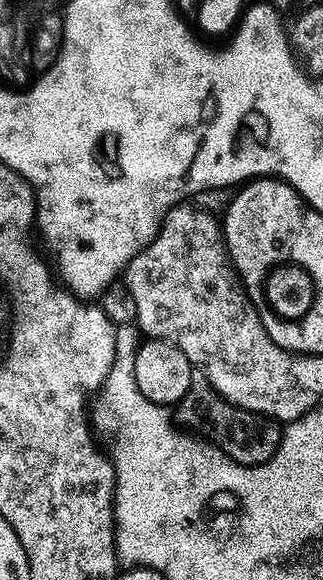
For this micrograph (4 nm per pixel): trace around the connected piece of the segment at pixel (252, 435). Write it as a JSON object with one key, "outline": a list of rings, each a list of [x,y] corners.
{"outline":[[[201,370],[191,371],[188,390],[176,405],[176,420],[186,428],[195,428],[199,437],[205,438],[238,464],[262,464],[271,460],[282,441],[282,428],[275,421],[225,400]]]}

